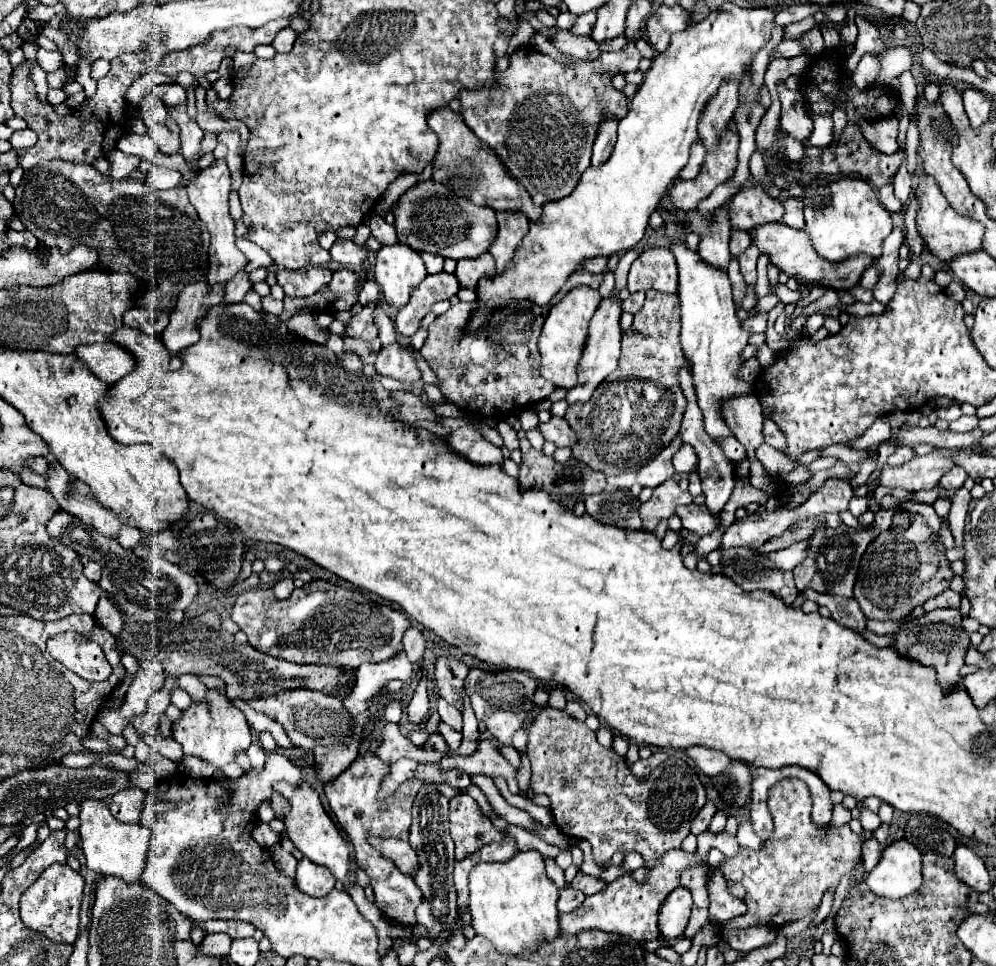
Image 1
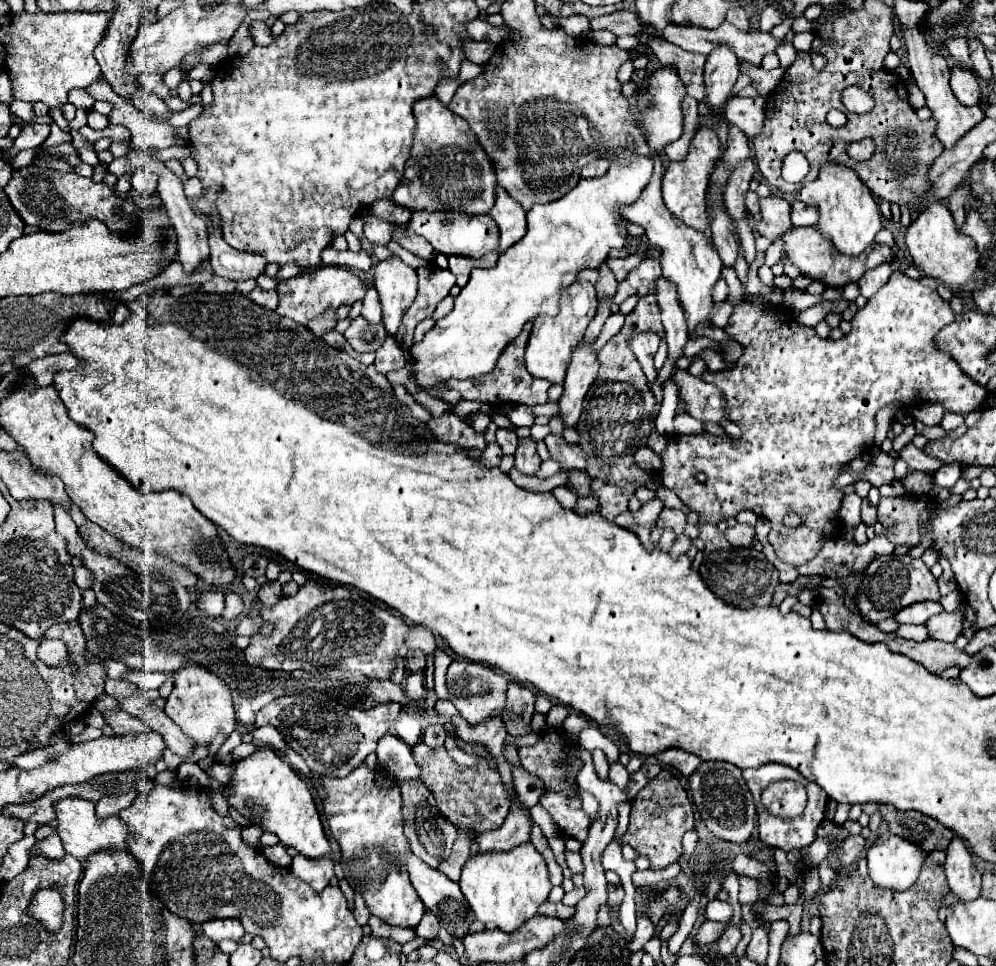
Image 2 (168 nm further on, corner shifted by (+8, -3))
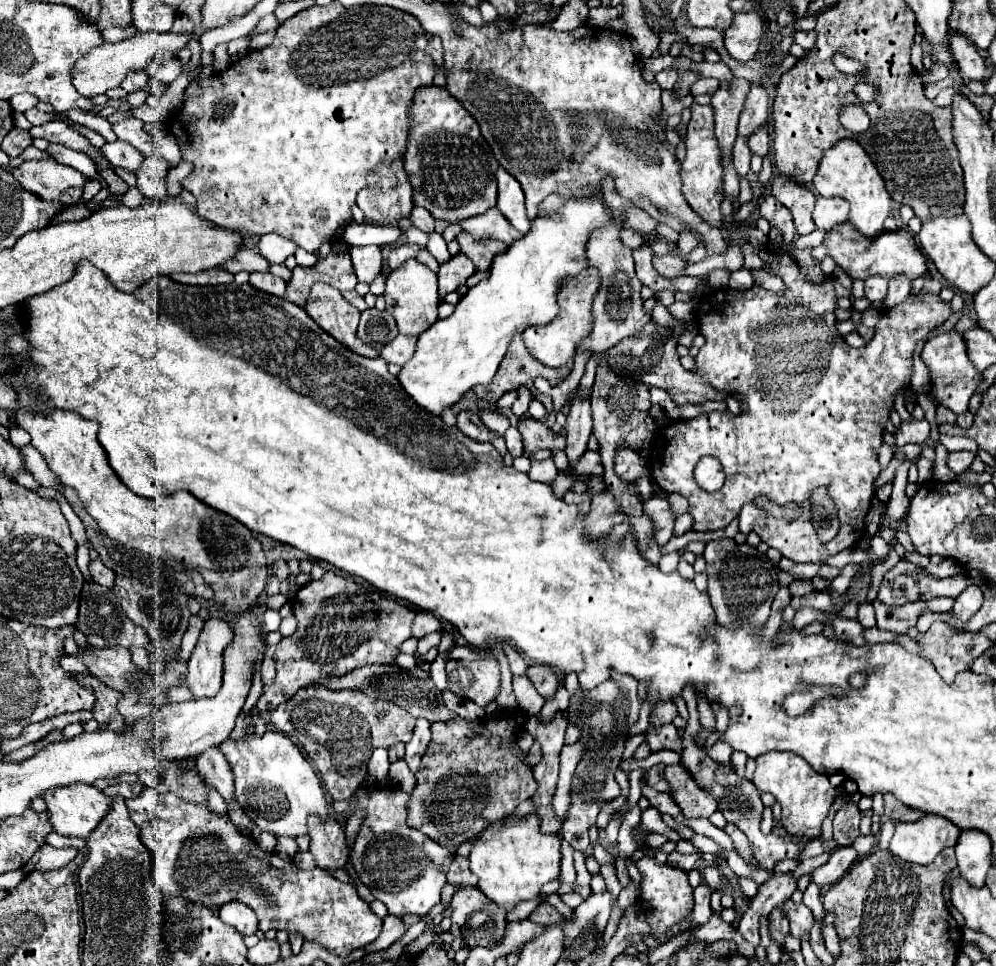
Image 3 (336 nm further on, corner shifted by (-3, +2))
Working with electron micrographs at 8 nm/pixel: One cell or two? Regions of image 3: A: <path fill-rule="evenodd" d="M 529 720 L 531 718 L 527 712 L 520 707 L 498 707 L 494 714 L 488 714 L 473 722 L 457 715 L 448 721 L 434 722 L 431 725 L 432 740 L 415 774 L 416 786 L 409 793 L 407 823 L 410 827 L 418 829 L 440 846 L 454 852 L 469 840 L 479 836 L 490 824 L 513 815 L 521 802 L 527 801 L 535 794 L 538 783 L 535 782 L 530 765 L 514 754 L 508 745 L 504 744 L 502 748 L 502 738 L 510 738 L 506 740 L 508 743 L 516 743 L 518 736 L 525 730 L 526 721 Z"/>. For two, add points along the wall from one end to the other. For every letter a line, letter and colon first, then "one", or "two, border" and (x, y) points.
A: one

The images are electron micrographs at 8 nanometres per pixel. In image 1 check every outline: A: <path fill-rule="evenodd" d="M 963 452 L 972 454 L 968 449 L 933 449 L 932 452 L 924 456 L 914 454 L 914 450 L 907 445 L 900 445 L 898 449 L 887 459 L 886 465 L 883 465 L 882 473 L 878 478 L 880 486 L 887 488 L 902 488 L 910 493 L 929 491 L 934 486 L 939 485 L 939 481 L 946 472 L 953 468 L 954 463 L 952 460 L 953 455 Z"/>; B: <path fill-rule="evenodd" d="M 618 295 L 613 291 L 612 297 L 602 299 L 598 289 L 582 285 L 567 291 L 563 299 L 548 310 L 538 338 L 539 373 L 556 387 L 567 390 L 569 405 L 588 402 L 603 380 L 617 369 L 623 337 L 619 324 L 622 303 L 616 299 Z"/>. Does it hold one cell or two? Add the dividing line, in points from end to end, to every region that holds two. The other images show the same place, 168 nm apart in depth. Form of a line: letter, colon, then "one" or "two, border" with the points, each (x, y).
A: two, border (914, 454), (912, 458), (900, 465), (886, 465)
B: two, border (602, 299), (589, 320), (582, 354), (576, 366), (576, 384), (567, 391)

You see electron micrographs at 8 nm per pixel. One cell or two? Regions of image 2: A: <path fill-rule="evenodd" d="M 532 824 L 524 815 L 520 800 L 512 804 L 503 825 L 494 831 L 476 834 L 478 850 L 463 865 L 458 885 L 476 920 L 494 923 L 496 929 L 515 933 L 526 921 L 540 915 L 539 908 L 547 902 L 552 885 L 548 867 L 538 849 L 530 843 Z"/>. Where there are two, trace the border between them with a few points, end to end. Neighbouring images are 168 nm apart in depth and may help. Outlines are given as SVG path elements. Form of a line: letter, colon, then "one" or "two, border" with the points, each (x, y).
A: two, border (529, 842), (522, 842), (508, 850), (486, 850), (476, 854)

